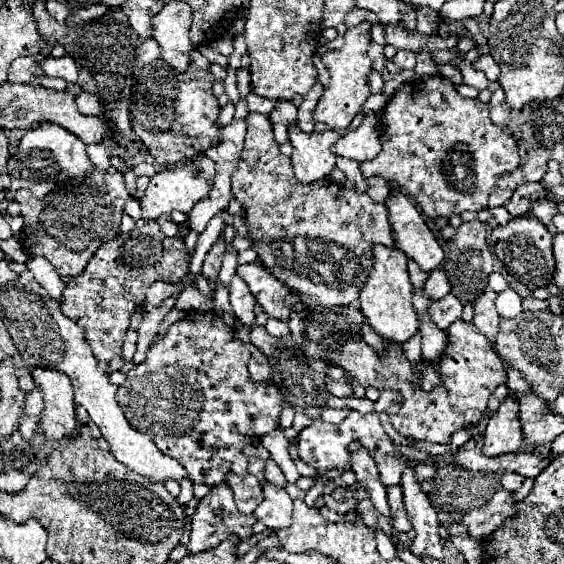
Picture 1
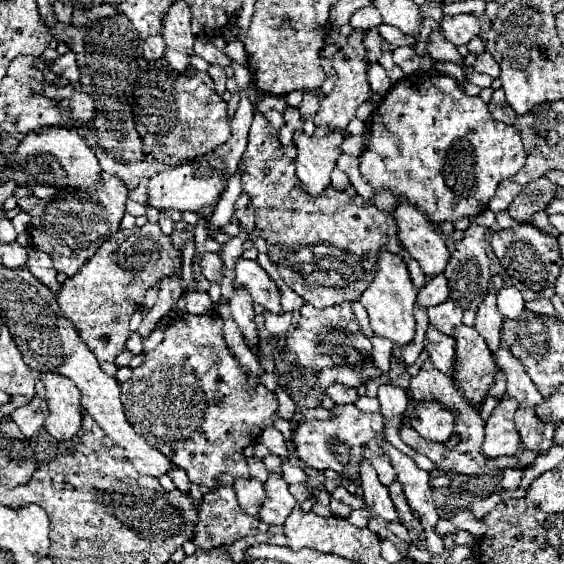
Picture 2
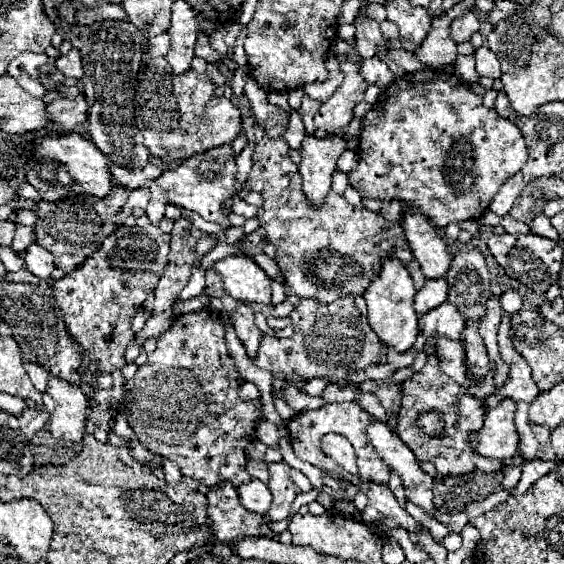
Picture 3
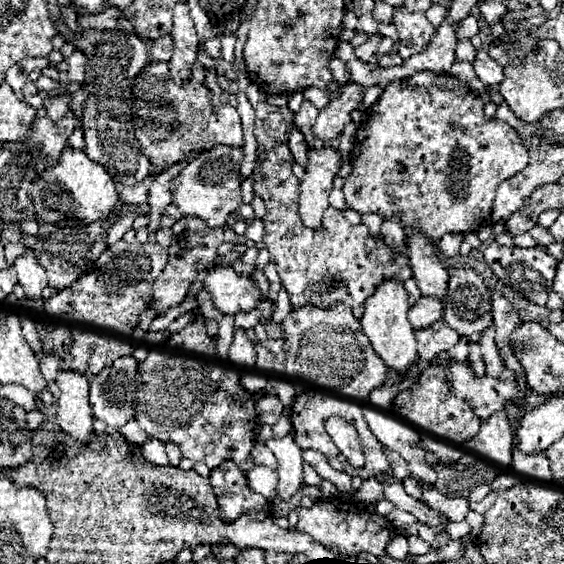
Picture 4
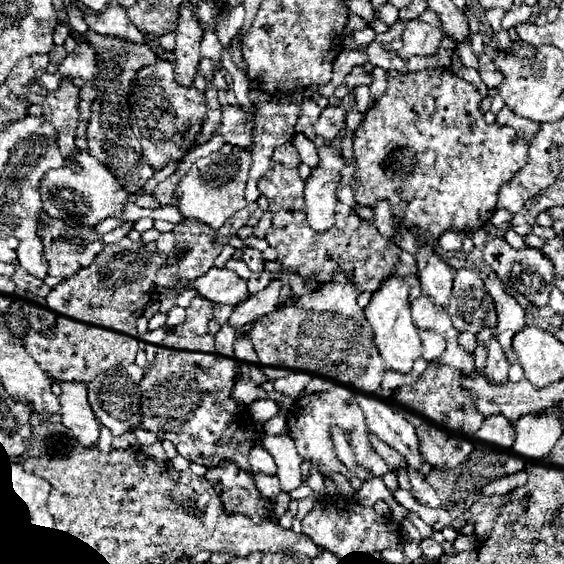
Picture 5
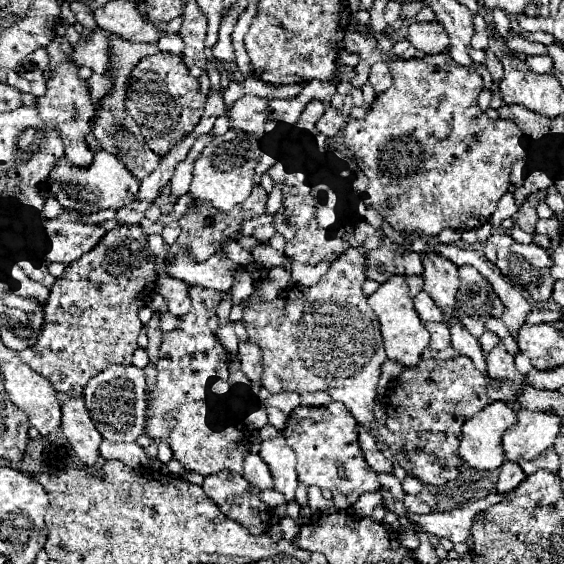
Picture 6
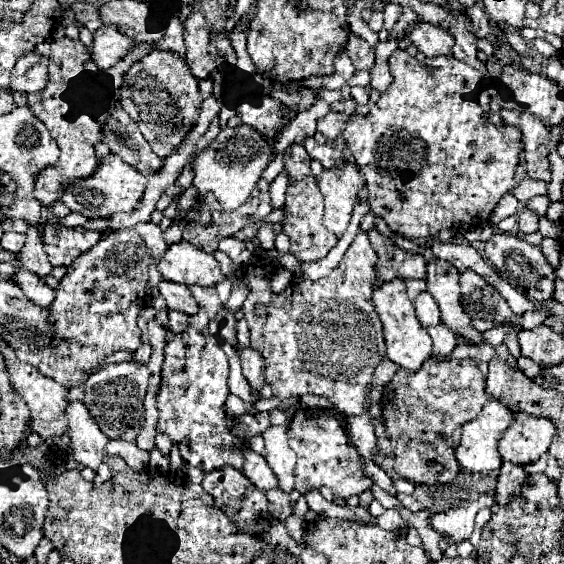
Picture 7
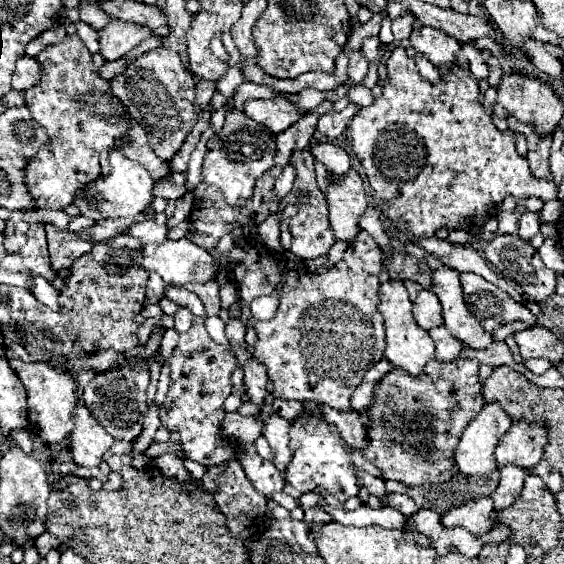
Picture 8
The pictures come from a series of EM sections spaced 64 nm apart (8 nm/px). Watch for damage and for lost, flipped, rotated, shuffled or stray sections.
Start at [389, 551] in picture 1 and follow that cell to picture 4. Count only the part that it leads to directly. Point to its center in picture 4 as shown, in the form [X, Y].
[398, 550]

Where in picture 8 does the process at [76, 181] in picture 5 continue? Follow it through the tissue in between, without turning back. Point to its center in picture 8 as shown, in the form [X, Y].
[126, 192]

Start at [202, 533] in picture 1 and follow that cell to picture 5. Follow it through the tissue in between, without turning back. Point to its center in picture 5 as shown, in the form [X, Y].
[237, 488]

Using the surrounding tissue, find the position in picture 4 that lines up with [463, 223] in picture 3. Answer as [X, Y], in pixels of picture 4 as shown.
[460, 233]

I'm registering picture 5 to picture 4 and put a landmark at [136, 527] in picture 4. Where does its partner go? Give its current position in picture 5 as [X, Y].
[137, 522]

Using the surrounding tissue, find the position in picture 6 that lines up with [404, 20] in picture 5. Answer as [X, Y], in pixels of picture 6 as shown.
[405, 16]

